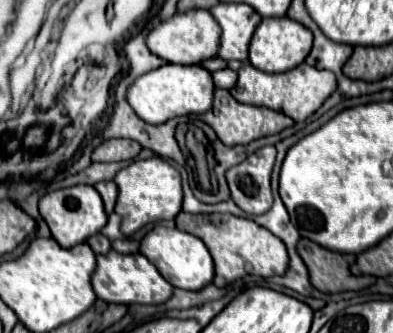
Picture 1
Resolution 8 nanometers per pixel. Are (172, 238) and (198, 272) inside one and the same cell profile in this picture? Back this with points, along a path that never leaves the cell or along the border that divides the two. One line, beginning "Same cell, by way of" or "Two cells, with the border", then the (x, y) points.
Same cell, by way of (187, 267)

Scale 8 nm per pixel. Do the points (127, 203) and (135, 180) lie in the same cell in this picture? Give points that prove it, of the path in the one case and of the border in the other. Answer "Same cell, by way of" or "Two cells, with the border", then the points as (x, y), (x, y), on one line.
Same cell, by way of (135, 192)

